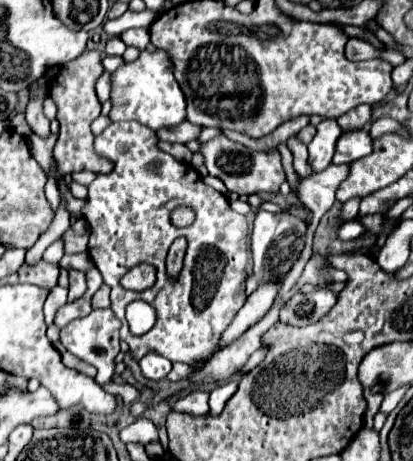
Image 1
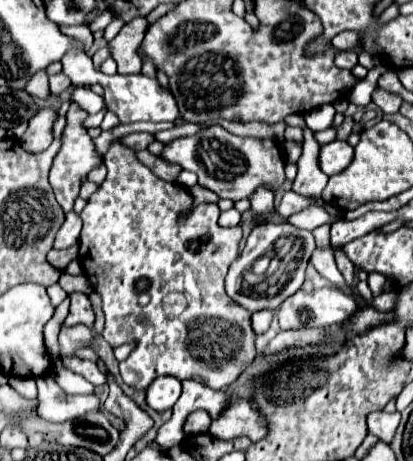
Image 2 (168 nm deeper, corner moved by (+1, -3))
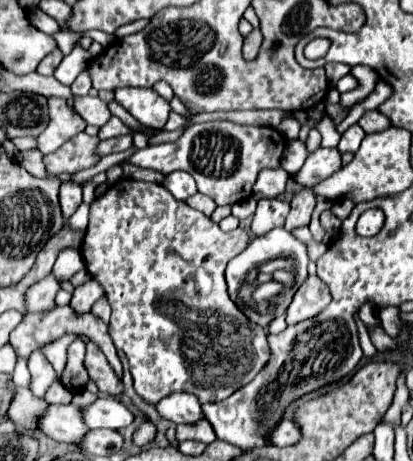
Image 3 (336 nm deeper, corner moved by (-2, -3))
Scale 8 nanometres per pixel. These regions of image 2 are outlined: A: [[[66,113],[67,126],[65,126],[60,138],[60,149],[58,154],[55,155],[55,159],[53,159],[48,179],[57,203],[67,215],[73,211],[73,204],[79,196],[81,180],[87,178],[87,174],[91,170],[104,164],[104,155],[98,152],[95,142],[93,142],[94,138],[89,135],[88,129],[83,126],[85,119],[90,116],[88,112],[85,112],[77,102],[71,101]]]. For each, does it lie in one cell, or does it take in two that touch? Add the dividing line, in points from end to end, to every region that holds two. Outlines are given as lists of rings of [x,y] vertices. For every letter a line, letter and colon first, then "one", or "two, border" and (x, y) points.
A: one

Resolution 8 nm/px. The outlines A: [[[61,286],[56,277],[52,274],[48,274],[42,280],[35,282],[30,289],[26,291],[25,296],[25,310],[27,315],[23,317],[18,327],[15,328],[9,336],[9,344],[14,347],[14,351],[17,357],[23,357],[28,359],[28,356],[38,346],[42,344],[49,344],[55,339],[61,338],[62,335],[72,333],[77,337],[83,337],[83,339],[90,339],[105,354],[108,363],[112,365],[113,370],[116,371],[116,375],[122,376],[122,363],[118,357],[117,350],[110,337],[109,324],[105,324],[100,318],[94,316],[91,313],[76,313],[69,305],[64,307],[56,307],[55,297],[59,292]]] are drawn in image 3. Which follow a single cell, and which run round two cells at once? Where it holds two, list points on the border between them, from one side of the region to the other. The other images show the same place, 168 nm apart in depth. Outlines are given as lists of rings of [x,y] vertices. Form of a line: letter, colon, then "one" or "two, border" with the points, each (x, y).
A: two, border (55, 307), (44, 312), (27, 313)

